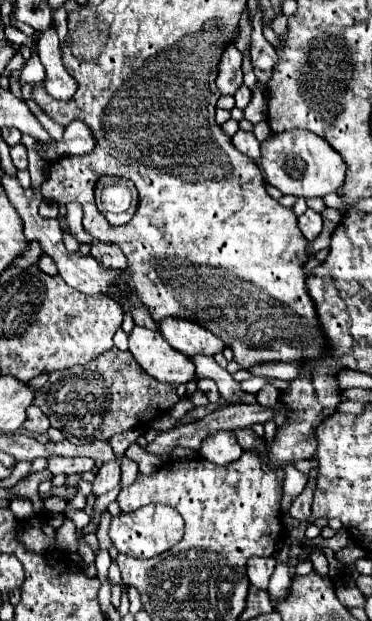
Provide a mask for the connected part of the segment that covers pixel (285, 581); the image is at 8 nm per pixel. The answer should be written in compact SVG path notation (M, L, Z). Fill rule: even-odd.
M278 564L274 570L274 576L268 584L268 594L270 594L270 602L278 602L282 600L282 596L288 594L290 588L290 576L288 576L288 564Z

